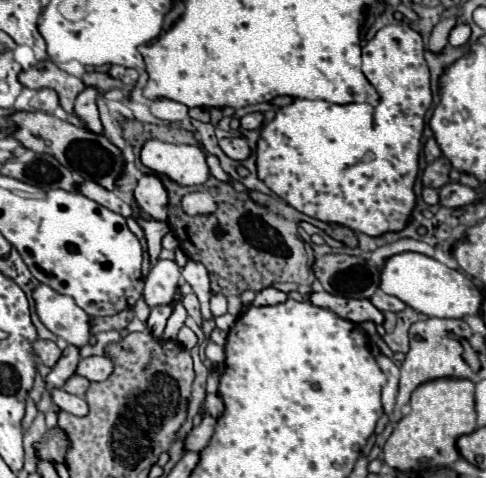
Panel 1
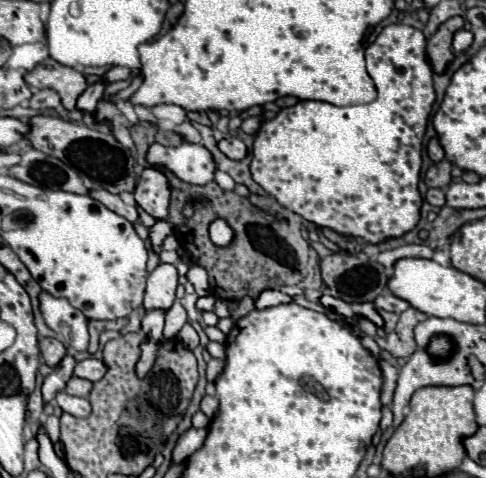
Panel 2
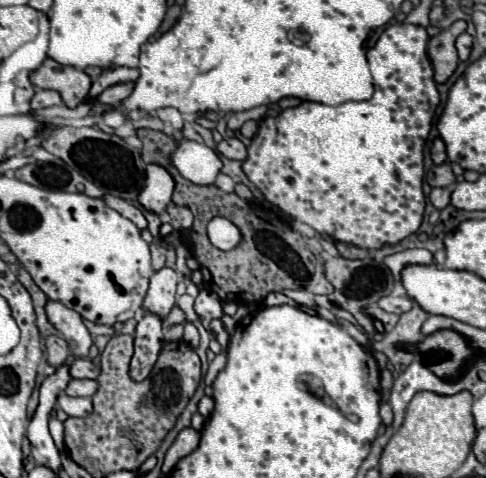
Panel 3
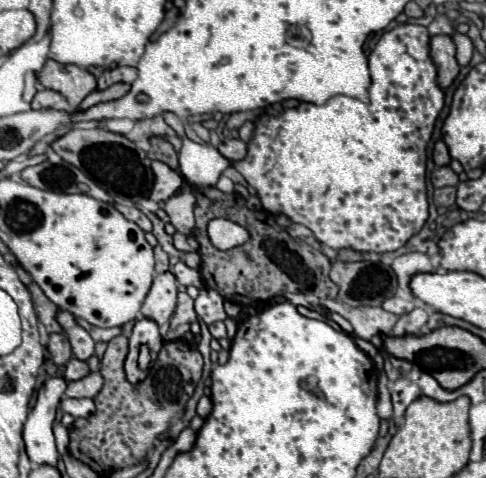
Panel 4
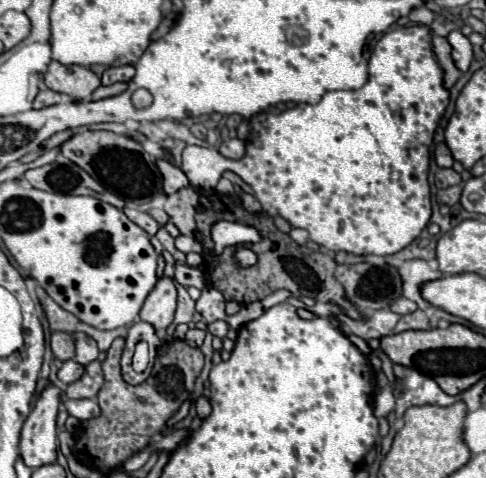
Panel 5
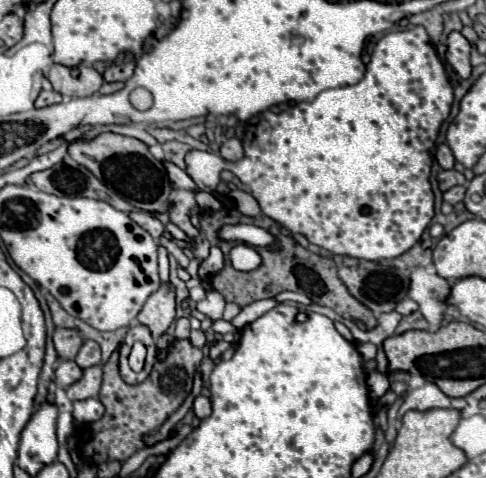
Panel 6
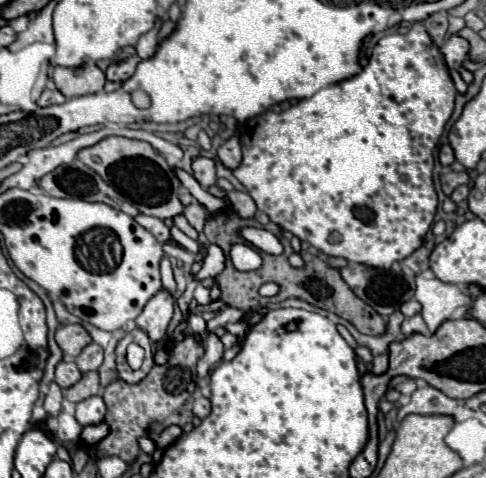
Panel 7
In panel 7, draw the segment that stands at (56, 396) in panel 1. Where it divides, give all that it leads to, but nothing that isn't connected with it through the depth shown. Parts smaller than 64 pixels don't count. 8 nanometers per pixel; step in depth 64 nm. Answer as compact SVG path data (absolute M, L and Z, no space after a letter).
M92 396L76 404L76 420L82 426L100 424L104 420L104 414L106 414L106 404L100 396Z

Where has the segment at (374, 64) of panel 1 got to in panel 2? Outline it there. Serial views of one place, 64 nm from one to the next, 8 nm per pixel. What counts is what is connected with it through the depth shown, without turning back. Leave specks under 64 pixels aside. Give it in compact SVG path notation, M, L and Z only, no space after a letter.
M390 24L364 54L378 98L372 104L342 108L318 100L300 100L290 108L282 108L276 118L262 122L254 140L250 172L270 196L302 218L316 226L328 226L338 234L376 244L386 238L398 238L418 224L422 206L418 194L420 152L436 94L432 88L432 66L426 56L426 38L420 30L406 24Z

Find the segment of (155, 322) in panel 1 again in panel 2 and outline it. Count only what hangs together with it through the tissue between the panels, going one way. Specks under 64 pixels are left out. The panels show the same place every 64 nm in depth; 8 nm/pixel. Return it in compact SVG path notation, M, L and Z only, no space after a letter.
M150 310L144 318L142 318L142 332L146 336L158 336L158 342L164 340L162 336L162 328L164 328L164 310Z

